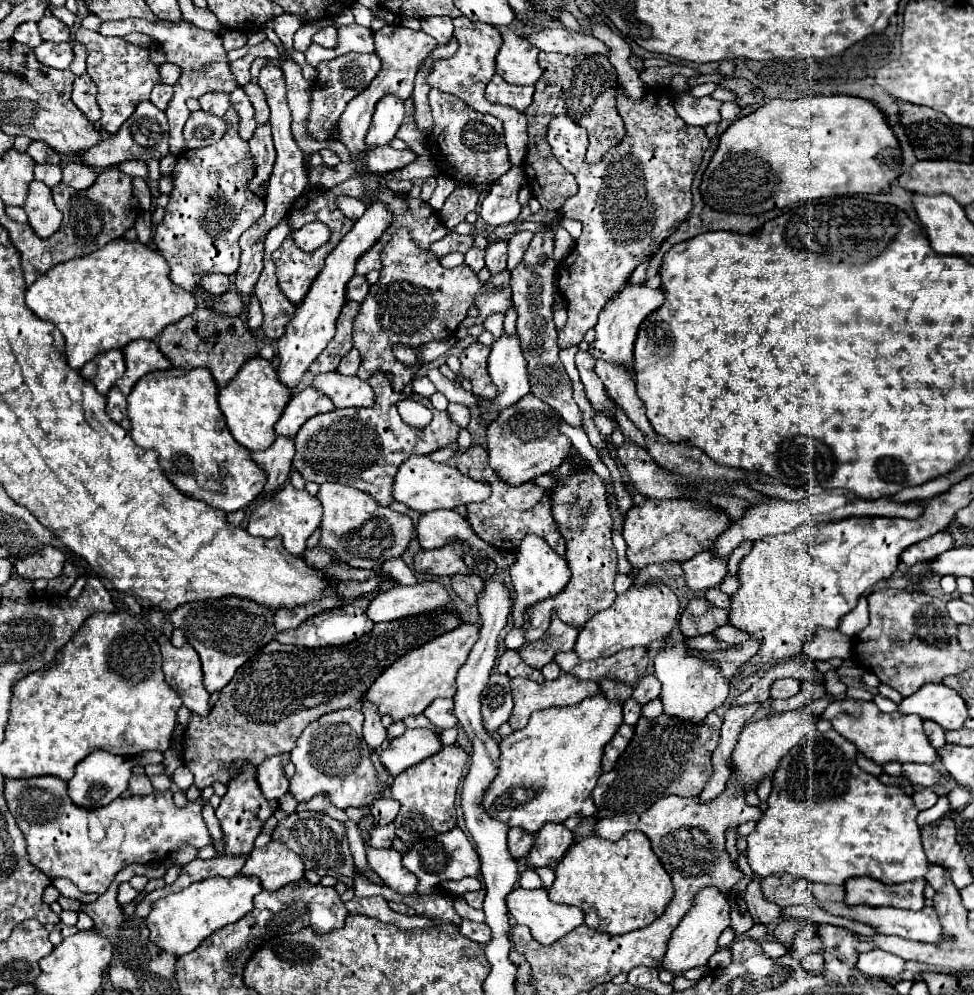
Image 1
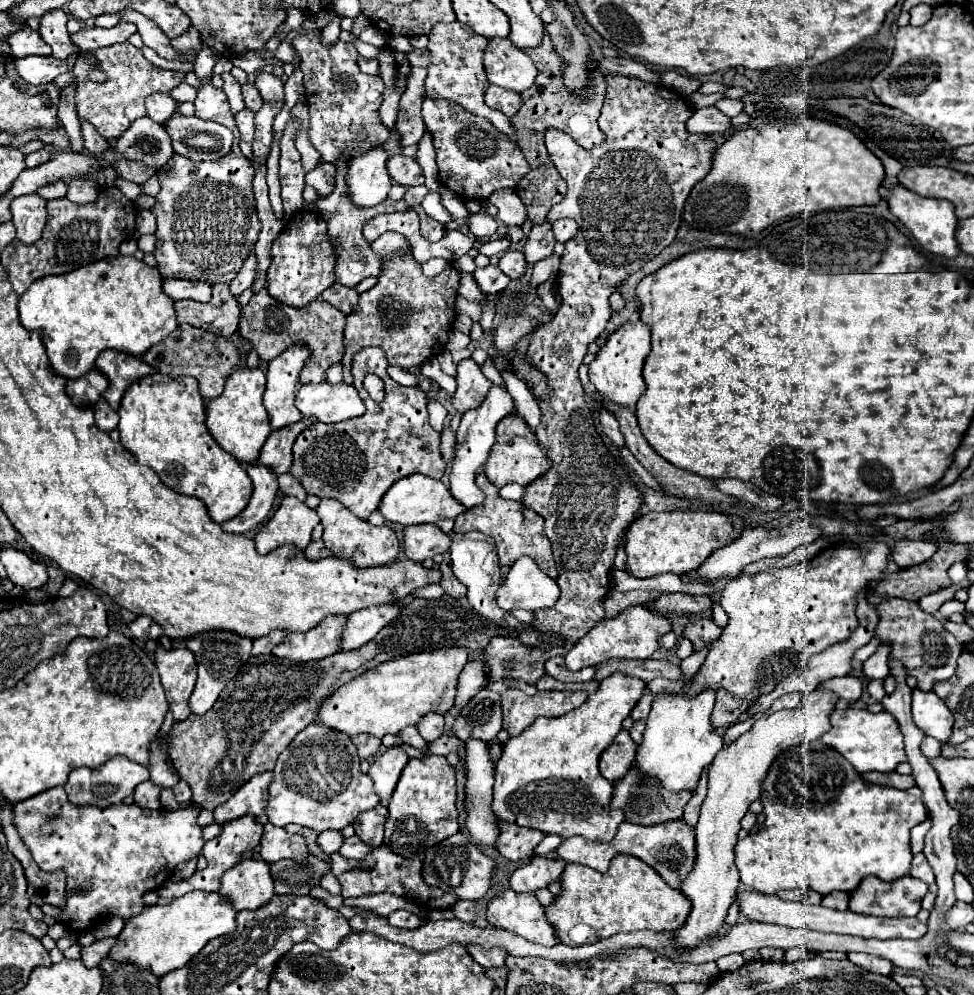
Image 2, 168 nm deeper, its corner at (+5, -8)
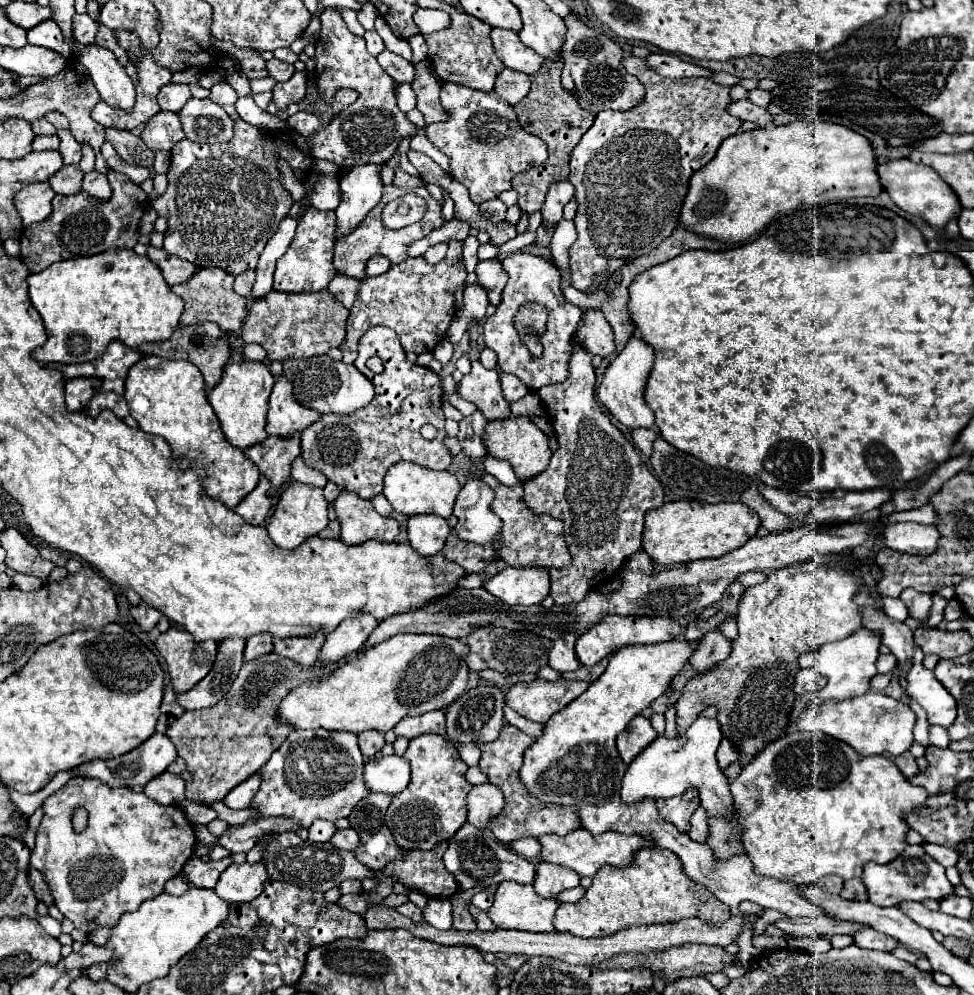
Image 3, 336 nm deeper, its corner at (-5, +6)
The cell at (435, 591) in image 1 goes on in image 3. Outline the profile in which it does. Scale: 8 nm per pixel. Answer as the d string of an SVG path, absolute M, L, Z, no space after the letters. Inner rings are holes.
M367 613L341 621L339 629L335 629L333 633L327 635L327 639L319 651L317 663L331 665L331 663L337 663L337 661L349 657L351 653L359 651L377 625L379 623L371 615L367 617Z

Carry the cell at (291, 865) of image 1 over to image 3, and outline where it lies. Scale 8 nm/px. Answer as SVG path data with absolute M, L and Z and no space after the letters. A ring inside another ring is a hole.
M231 863L219 877L215 893L227 903L243 903L257 899L263 893L263 883L267 881L267 871L263 863Z

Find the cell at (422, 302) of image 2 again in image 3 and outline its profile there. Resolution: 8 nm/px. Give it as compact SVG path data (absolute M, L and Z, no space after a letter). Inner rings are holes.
M449 241L449 249L443 261L437 265L429 265L423 257L405 259L399 265L391 265L391 269L377 277L361 279L359 293L355 305L349 311L345 341L339 347L343 353L343 363L353 363L357 357L357 341L359 337L375 325L385 325L393 329L405 351L425 353L433 351L439 341L443 341L449 323L455 317L455 297L453 293L465 285L465 265L461 257L463 243Z

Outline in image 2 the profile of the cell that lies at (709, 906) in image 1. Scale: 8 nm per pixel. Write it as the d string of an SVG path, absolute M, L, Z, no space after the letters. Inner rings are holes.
M813 691L801 699L795 709L777 711L759 719L751 731L743 733L739 739L727 743L711 763L709 769L709 789L701 805L701 815L695 825L697 829L697 861L689 877L681 885L681 893L691 901L691 913L685 925L673 931L673 941L677 949L693 951L705 939L715 937L725 927L727 909L733 903L733 895L739 889L739 871L735 867L735 845L737 833L741 829L739 821L749 811L749 805L759 799L761 783L773 759L793 745L803 745L819 739L829 731L829 713L837 697L831 691Z

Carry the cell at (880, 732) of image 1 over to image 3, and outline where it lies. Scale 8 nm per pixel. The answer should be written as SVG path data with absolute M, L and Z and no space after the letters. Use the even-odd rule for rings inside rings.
M867 691L861 697L845 699L845 701L821 701L815 699L807 705L807 709L797 719L797 729L801 731L813 731L813 733L825 733L839 741L845 741L861 755L875 755L875 753L891 753L901 755L909 751L913 743L913 725L915 725L915 713L909 705L895 701L887 695L881 695L877 691Z

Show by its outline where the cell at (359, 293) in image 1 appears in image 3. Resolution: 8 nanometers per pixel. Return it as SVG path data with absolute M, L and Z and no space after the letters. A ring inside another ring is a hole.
M335 275L333 281L327 285L327 291L329 291L337 301L341 301L347 309L351 309L351 305L355 303L357 289L359 289L359 281L357 281L357 279L341 277L341 275Z

